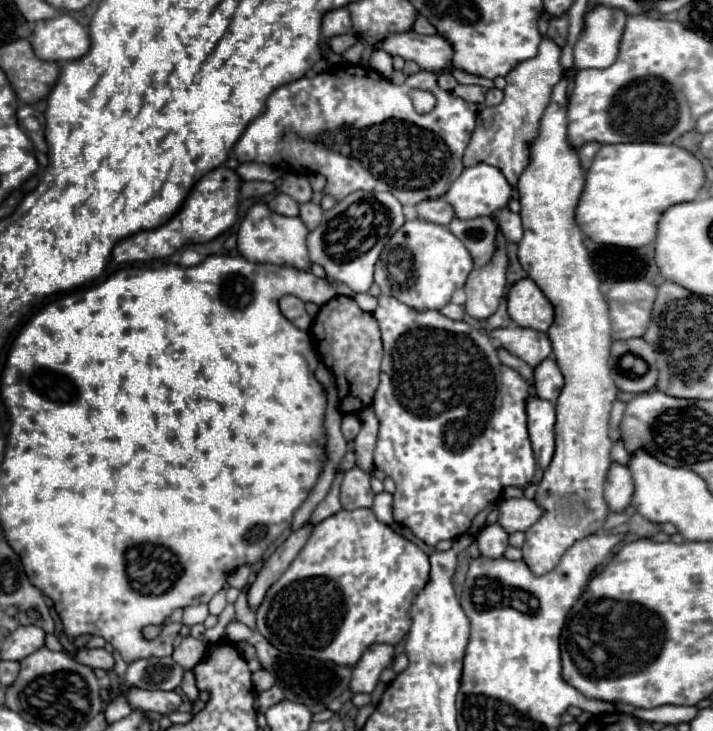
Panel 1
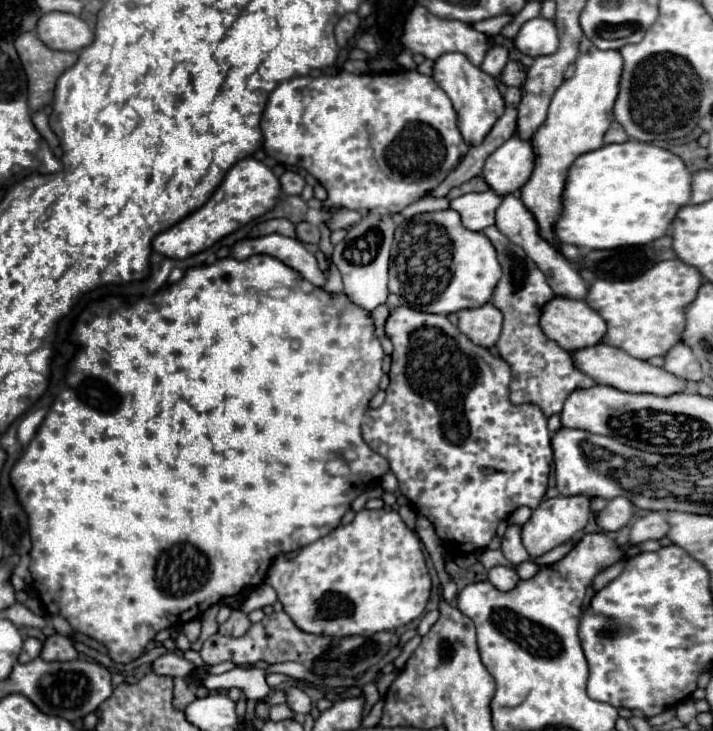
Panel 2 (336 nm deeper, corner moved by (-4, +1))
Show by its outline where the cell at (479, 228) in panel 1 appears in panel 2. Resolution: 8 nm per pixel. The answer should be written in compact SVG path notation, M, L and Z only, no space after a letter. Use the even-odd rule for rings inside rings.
M494 225L490 229L484 229L484 235L492 241L492 245L498 251L498 261L502 265L502 279L494 291L492 305L502 311L502 333L496 343L498 355L510 365L512 369L512 383L510 383L510 401L514 405L534 403L542 409L546 417L558 415L564 407L564 401L570 397L576 389L594 387L596 381L588 375L584 375L572 355L564 351L556 341L548 339L544 331L540 329L540 315L542 307L554 299L554 293L544 277L544 273L530 261L530 257L514 245L508 237L504 237Z

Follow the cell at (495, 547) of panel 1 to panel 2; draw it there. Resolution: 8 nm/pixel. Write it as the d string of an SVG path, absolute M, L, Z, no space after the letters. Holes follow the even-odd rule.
M492 567L492 569L488 571L488 581L490 581L498 591L512 591L512 589L518 585L520 577L518 577L518 573L514 573L514 571L508 569L508 567Z

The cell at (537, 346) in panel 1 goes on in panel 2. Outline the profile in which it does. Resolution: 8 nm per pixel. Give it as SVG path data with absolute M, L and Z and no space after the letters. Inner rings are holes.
M594 345L590 349L580 349L578 353L572 353L578 361L578 369L582 369L586 375L594 377L594 381L602 383L602 385L610 385L616 387L620 391L626 393L652 393L652 395L660 395L660 397L668 397L668 395L676 395L682 393L686 389L686 379L668 373L662 367L654 367L648 361L636 359L632 355L628 355L626 351L612 347L612 345Z

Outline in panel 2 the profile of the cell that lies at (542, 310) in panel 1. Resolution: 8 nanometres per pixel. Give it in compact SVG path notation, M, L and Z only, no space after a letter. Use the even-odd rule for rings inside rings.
M554 297L546 305L542 329L570 353L598 345L606 337L606 321L586 301L566 301L566 297Z

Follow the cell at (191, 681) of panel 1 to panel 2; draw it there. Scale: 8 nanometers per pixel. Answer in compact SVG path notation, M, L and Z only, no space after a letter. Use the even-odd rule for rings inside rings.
M292 687L292 689L286 691L286 705L288 705L296 715L306 715L306 713L310 713L310 709L312 709L310 697L308 697L302 689L298 689L298 687Z

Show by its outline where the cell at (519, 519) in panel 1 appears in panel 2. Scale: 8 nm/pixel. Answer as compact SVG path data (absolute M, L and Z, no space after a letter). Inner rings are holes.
M510 525L504 539L502 539L502 553L508 561L512 561L514 565L518 563L524 563L530 559L530 555L526 553L522 541L520 541L520 527L516 525Z

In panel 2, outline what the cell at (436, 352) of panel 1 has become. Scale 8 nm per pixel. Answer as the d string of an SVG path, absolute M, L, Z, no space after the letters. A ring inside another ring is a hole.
M398 307L398 309L392 309L392 315L390 315L384 331L394 345L392 367L390 367L390 387L386 389L386 401L382 403L382 407L366 411L364 421L362 421L362 437L372 451L376 451L388 459L392 473L400 481L402 495L406 495L408 501L436 525L438 537L446 543L446 547L452 549L454 555L466 555L466 553L482 551L488 547L488 543L496 535L500 521L508 519L518 507L536 509L540 505L540 501L544 499L544 493L548 487L548 477L550 477L550 465L552 465L552 443L550 443L552 433L548 431L548 419L542 415L542 409L538 409L536 405L514 407L510 403L510 399L508 399L510 367L506 365L506 361L502 361L500 357L494 357L490 351L474 345L466 335L462 335L458 331L456 325L452 325L448 321L446 315L432 315L432 313L414 311L410 307ZM484 355L494 357L494 367L484 361Z

